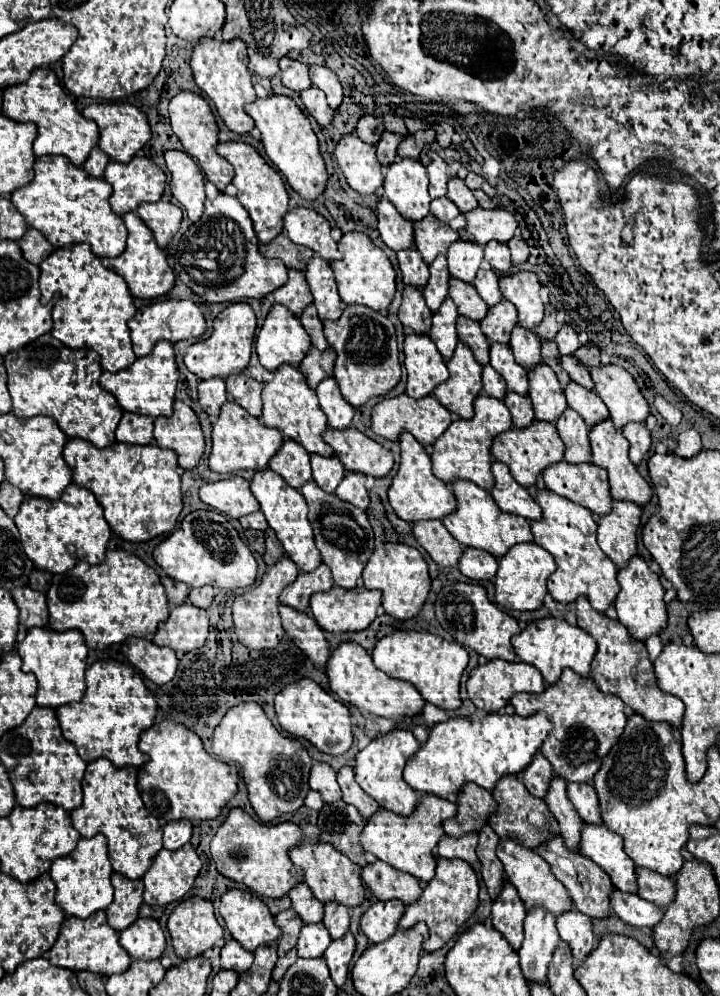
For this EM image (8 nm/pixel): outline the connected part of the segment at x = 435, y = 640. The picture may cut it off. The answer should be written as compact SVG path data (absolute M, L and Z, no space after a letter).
M394 630L392 634L380 638L374 646L372 660L378 670L392 678L412 682L422 698L442 710L460 708L460 676L468 666L468 652L456 642L448 642L430 632L416 630Z

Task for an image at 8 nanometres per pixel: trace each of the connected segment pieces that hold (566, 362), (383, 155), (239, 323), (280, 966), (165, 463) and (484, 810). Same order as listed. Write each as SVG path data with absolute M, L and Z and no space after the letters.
M562 356L562 366L564 366L564 370L570 374L570 378L572 378L574 382L578 382L578 384L582 384L584 388L590 388L590 390L594 388L592 378L590 378L586 366L584 366L582 362L578 362L574 356Z
M384 130L380 140L378 140L378 144L376 144L376 148L378 148L378 162L384 164L384 166L392 164L396 160L396 148L398 148L400 142L402 142L400 134Z
M234 302L214 318L212 336L188 348L184 356L184 364L190 372L194 372L202 380L208 380L214 376L228 378L232 374L238 374L248 366L252 344L254 344L254 332L256 332L256 314L252 306L246 302Z
M292 948L286 956L282 956L278 962L276 962L276 966L274 966L274 972L272 972L272 978L274 980L282 980L282 976L284 976L284 972L294 964L298 960L298 952L296 952L296 948Z
M70 438L66 448L64 448L64 460L72 470L72 480L74 484L88 488L94 492L98 502L104 508L104 518L110 524L110 528L124 540L130 542L146 542L152 540L154 536L168 534L174 530L174 524L178 520L178 514L182 510L182 492L180 492L180 476L176 472L176 454L172 450L162 450L156 444L122 444L116 442L110 448L94 448L86 440Z
M466 784L466 788L462 788L456 796L456 806L456 816L442 822L448 836L464 836L466 832L480 830L488 822L488 816L496 810L492 792L478 788L478 784Z

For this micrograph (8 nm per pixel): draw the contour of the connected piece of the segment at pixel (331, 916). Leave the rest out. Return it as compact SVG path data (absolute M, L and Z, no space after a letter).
M330 902L326 904L326 914L322 920L330 932L332 938L340 938L348 932L350 926L350 910L344 904L338 902Z

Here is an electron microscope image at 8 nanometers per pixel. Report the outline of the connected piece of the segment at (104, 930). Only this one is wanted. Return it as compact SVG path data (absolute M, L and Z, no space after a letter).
M102 910L92 914L86 920L74 918L74 916L66 918L60 928L58 940L54 942L54 946L48 952L48 960L50 960L50 964L60 966L60 968L68 968L74 972L90 970L90 972L96 972L102 976L124 972L132 962L128 952L118 942L118 932L114 932L114 928L110 928L110 924L106 922L106 914Z

